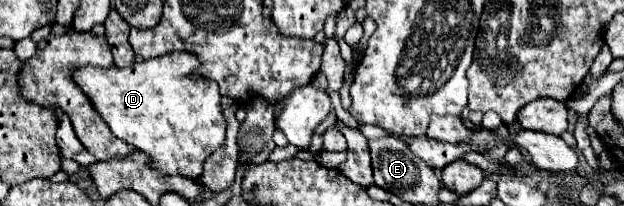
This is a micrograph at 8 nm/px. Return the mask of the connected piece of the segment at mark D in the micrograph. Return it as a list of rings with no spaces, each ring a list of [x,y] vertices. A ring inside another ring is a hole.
[[[168,52],[164,56],[136,62],[128,68],[78,68],[72,72],[74,82],[86,92],[92,104],[98,108],[114,136],[146,152],[152,158],[152,168],[164,174],[180,174],[186,178],[198,178],[202,174],[204,160],[212,156],[216,148],[224,144],[226,120],[222,114],[220,88],[212,80],[196,76],[196,56],[192,52]]]

